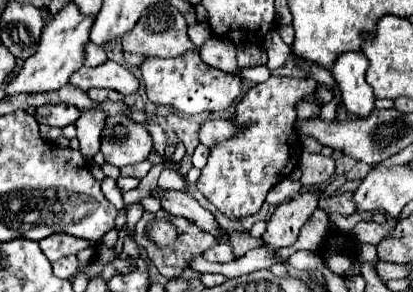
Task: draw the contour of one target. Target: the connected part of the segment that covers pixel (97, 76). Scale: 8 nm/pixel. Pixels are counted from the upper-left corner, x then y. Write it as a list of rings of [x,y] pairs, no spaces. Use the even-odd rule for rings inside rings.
[[[107,61],[95,69],[81,67],[77,73],[73,73],[71,83],[75,83],[83,91],[89,91],[91,87],[107,87],[123,95],[139,91],[139,79],[127,67],[115,61]]]

